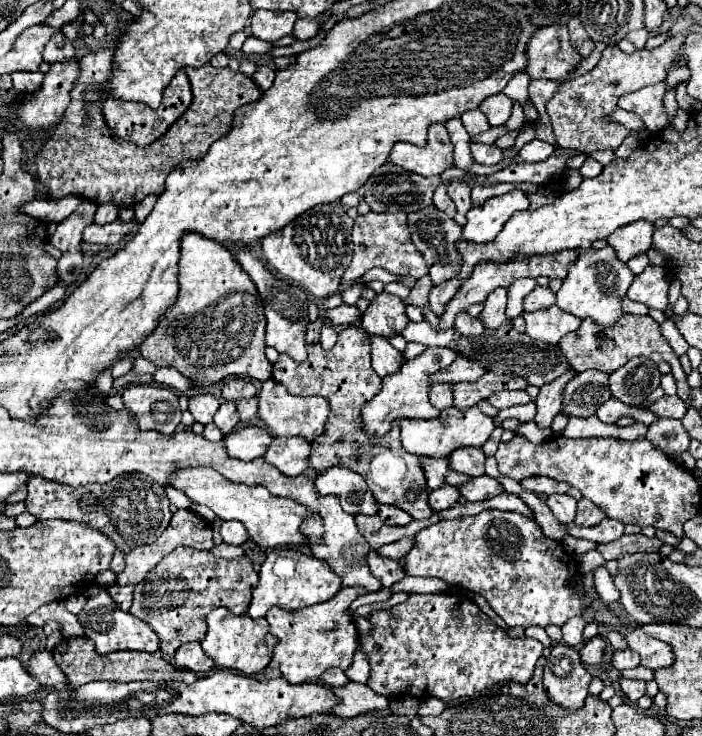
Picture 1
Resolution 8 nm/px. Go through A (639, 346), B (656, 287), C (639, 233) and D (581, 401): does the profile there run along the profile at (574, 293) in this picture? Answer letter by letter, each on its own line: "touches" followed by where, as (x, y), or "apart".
A: touches (601, 324)
B: touches (629, 284)
C: touches (616, 253)
D: apart

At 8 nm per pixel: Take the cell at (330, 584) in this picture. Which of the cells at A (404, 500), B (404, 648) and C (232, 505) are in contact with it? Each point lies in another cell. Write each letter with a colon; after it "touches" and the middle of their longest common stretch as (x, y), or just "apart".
A: apart
B: apart
C: touches (275, 548)

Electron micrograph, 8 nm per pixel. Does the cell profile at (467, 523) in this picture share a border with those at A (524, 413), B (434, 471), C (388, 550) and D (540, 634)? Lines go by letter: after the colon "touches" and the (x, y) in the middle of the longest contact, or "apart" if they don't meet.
A: apart
B: apart
C: touches (412, 547)
D: touches (536, 625)

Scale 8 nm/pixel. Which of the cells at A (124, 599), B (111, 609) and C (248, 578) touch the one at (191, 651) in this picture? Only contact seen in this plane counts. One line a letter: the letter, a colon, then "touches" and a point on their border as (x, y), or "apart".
A: apart
B: apart
C: touches (183, 644)

